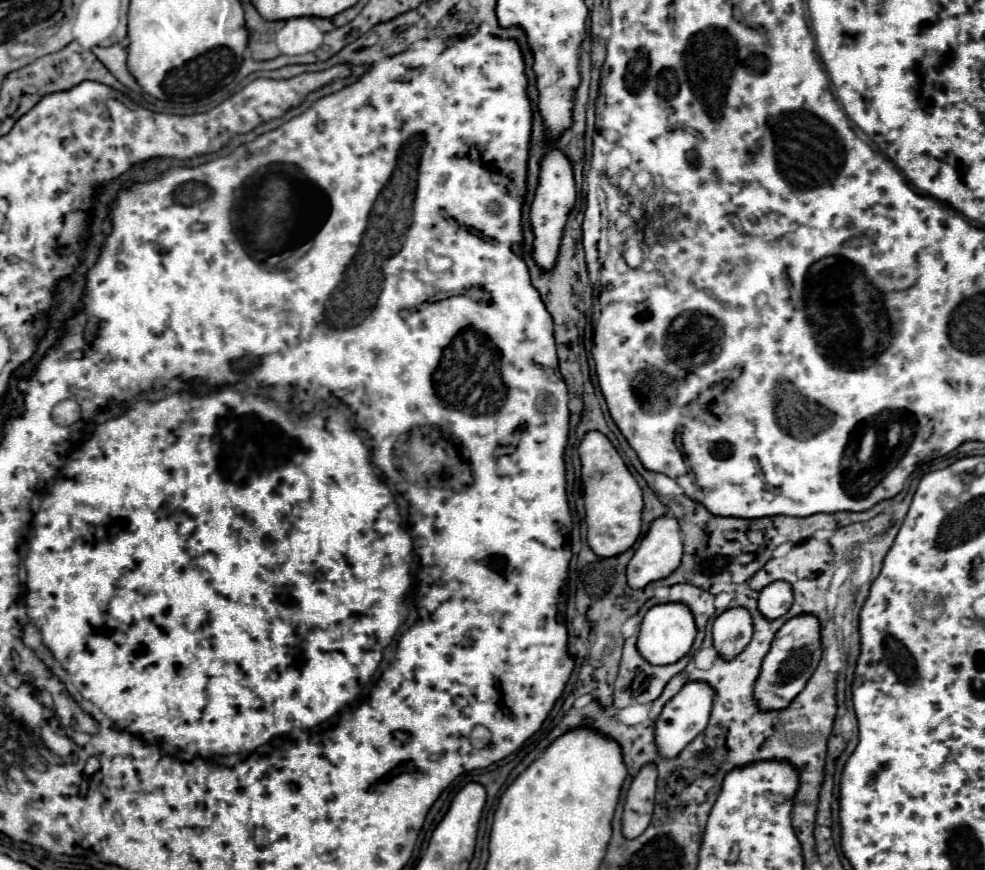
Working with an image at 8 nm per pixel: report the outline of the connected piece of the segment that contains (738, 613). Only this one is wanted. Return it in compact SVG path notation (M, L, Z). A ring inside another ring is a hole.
M729 608L713 622L715 650L725 658L735 658L753 636L753 620L747 608Z

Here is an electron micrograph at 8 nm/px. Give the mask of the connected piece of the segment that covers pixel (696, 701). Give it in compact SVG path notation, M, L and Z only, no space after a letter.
M695 680L695 682L687 682L679 690L679 694L665 704L665 708L657 720L657 728L655 728L655 742L657 742L661 756L665 756L665 758L677 756L699 732L705 730L705 726L709 722L713 698L715 698L715 690L707 682Z

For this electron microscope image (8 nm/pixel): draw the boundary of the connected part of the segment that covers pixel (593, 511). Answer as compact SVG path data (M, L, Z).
M597 430L587 432L579 444L579 458L585 488L583 500L587 510L587 542L591 550L603 558L617 556L631 548L641 532L643 492L605 434Z

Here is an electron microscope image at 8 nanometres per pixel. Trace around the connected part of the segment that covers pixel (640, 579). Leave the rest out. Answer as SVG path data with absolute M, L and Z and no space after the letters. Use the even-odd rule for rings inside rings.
M659 516L651 522L649 532L639 542L639 548L635 550L633 558L627 566L627 582L631 588L645 588L653 580L661 580L669 576L681 562L683 554L683 534L679 528L679 522L675 516Z

